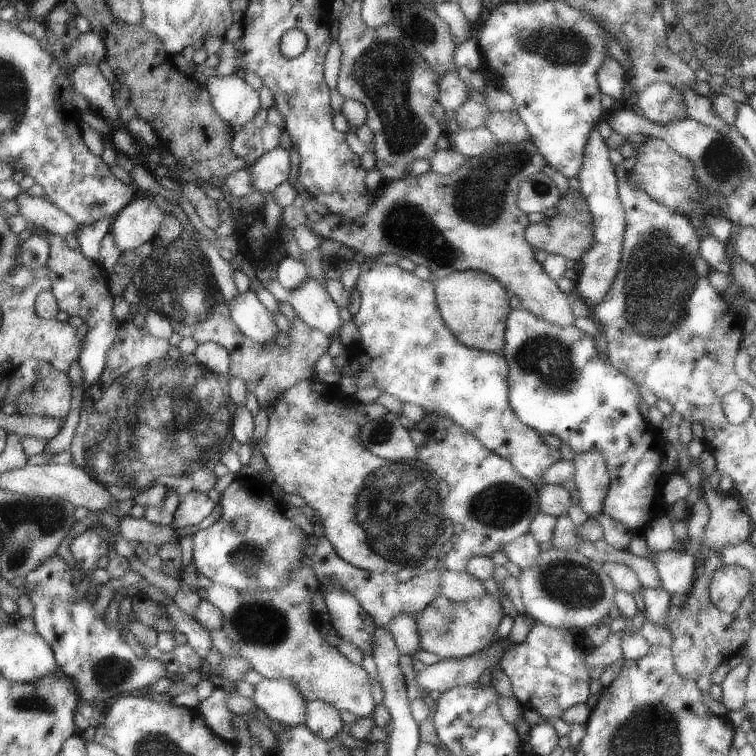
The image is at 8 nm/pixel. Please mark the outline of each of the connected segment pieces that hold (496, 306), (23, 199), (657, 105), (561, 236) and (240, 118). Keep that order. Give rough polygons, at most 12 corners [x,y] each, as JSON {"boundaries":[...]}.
{"boundaries":[[[489,273],[437,278],[437,307],[462,344],[504,354],[510,296]],[[45,196],[14,200],[30,226],[65,239],[80,224]],[[666,83],[641,91],[636,109],[667,125],[687,116],[683,94]],[[570,187],[555,216],[530,223],[538,250],[579,263],[595,242],[586,196]],[[237,73],[204,85],[220,118],[235,129],[262,108]]]}

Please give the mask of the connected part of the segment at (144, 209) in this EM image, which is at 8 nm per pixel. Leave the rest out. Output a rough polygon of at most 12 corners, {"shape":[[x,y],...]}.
{"shape":[[138,193],[110,220],[123,253],[152,240],[165,213]]}

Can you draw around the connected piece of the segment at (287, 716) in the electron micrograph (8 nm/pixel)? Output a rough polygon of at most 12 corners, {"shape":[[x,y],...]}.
{"shape":[[264,679],[252,699],[268,720],[305,726],[307,700],[289,680]]}

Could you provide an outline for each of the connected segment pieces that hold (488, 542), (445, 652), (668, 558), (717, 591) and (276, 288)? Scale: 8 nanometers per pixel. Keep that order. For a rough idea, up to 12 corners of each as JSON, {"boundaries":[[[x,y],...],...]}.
{"boundaries":[[[448,415],[425,416],[417,461],[459,531],[466,572],[529,532],[538,487]],[[490,594],[440,595],[414,618],[423,650],[440,659],[494,642],[504,616]],[[650,551],[661,586],[691,591],[697,561],[688,551]],[[738,565],[714,571],[709,596],[734,612],[755,587]],[[310,278],[294,291],[277,279],[261,285],[289,302],[310,328],[330,338],[343,324],[324,285]]]}

